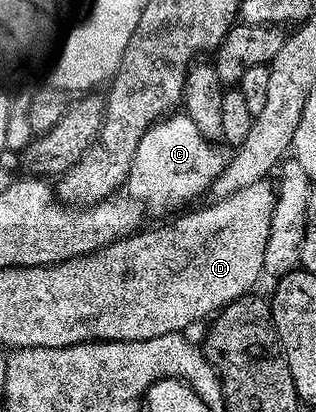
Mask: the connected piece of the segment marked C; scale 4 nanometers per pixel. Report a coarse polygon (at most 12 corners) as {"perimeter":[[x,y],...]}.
{"perimeter":[[181,111],[139,141],[128,196],[153,213],[195,200],[226,158]]}

